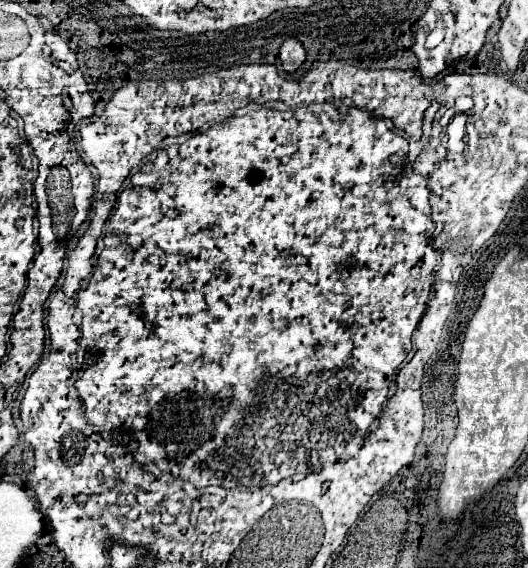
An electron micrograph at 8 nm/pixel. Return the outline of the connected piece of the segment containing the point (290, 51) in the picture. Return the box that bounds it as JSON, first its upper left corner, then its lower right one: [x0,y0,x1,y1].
[280,39,306,73]

